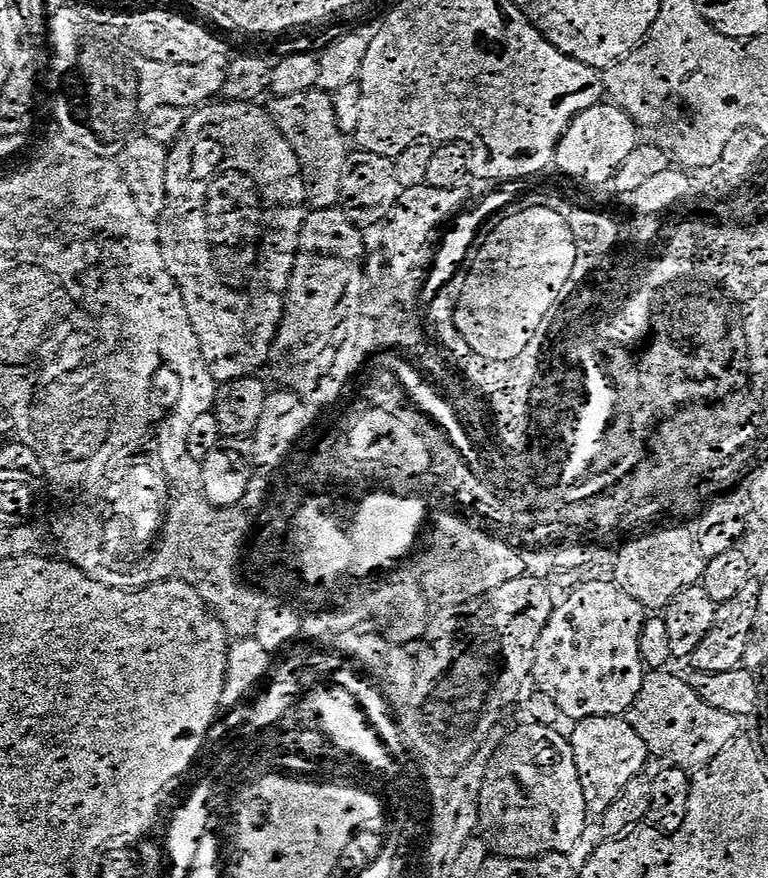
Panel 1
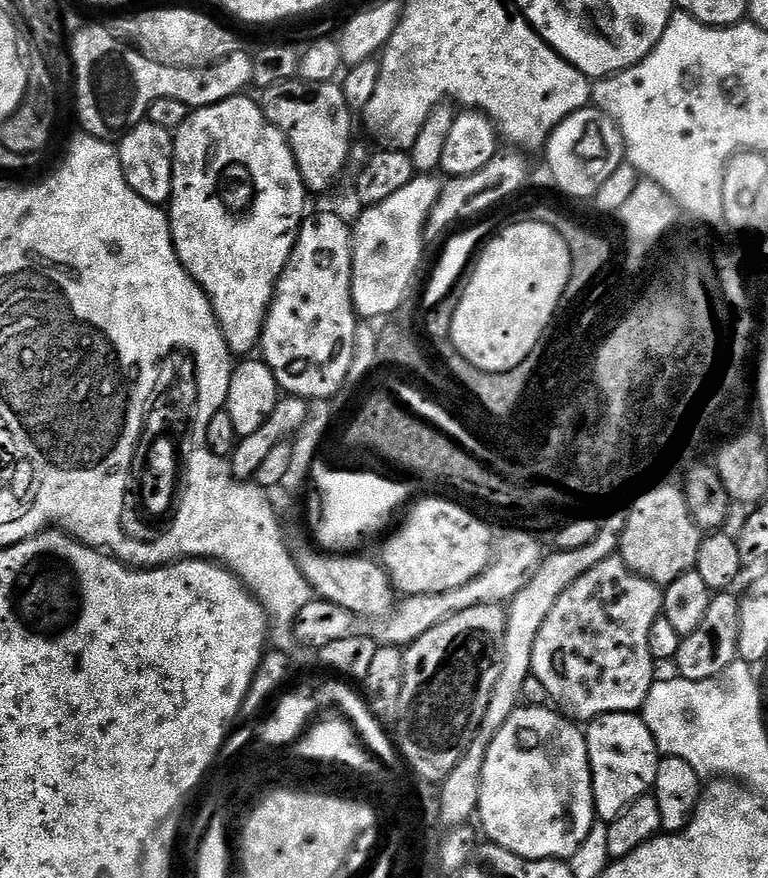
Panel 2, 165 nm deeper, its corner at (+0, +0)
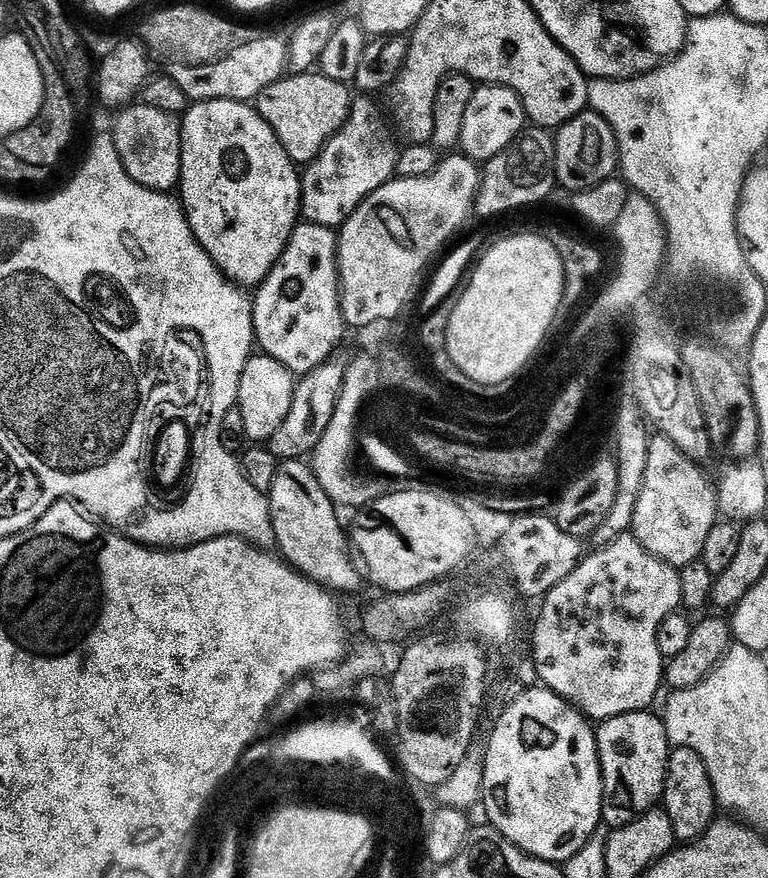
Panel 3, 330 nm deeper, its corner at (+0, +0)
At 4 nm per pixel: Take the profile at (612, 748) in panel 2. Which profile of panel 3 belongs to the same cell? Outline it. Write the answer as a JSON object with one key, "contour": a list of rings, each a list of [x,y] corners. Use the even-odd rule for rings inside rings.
{"contour":[[[645,710],[622,714],[603,721],[595,729],[600,773],[604,779],[602,820],[609,829],[634,822],[643,812],[651,812],[661,803],[670,745],[663,719],[654,713]]]}

